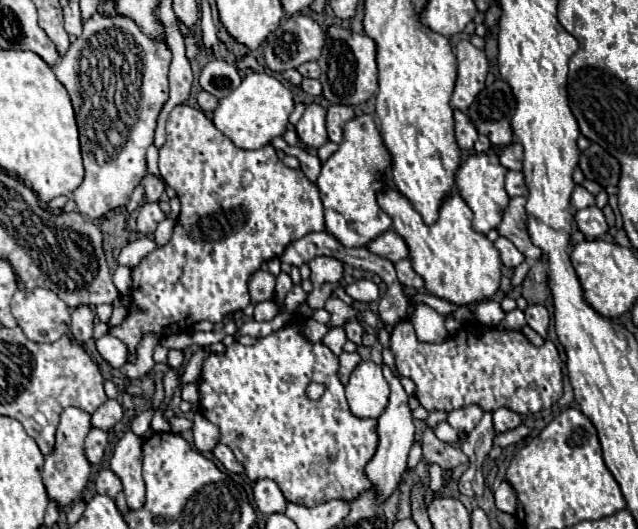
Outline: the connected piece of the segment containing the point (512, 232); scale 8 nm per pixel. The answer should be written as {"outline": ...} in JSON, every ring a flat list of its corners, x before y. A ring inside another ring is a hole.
{"outline":[[513,197,503,213,503,221,497,231,499,235,507,237,527,259,541,259,541,249,535,247,527,235,525,219,525,197]]}

